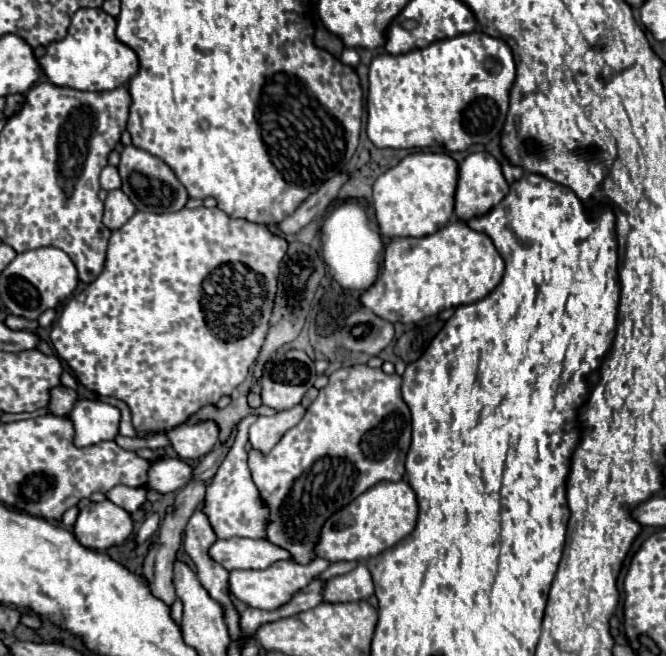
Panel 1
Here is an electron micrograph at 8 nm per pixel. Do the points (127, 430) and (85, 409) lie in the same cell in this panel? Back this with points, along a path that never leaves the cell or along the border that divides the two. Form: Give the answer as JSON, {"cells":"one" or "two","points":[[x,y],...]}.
{"cells":"two","points":[[97,399],[99,401],[111,404],[112,406],[115,406],[116,408],[118,408],[118,410],[120,410],[121,420],[119,423],[119,435]]}

